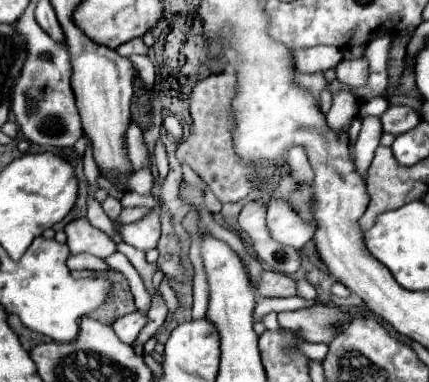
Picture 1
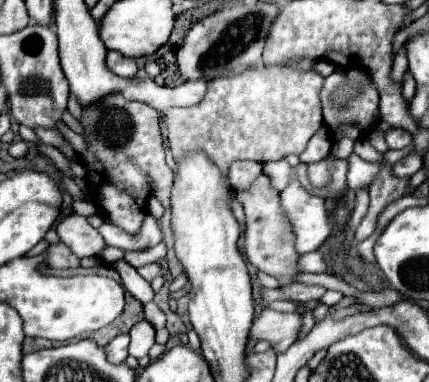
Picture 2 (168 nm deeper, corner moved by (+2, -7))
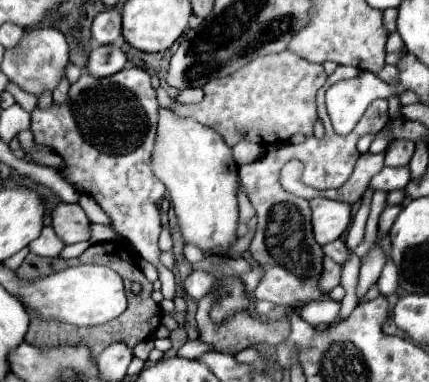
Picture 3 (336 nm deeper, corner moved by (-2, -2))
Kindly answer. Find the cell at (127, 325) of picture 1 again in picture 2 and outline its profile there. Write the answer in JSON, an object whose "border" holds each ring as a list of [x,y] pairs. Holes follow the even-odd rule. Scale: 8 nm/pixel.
{"border":[[[120,334],[116,336],[104,350],[108,356],[108,362],[112,364],[122,364],[128,356],[128,344],[130,344],[130,336],[128,334]]]}

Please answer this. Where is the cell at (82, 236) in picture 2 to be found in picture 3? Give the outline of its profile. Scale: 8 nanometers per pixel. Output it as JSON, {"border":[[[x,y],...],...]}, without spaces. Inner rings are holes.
{"border":[[[60,203],[52,213],[52,227],[66,245],[90,239],[90,219],[80,205]]]}

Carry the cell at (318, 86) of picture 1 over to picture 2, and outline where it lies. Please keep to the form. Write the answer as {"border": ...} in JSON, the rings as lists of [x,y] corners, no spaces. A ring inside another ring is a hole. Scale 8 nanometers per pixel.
{"border":[[[252,66],[244,72],[228,78],[214,78],[208,82],[204,100],[190,108],[170,108],[164,116],[168,128],[168,142],[174,158],[178,160],[184,152],[204,150],[218,168],[226,174],[234,160],[256,160],[270,162],[286,158],[288,154],[300,156],[306,150],[308,140],[322,126],[320,88],[324,78],[314,70],[296,70],[290,66]]]}

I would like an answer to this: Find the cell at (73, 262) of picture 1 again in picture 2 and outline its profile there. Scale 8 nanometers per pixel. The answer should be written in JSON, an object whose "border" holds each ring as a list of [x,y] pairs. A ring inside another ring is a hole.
{"border":[[[62,242],[48,244],[48,248],[44,250],[44,258],[46,258],[46,264],[52,266],[52,268],[74,268],[74,266],[80,266],[80,260],[76,256],[72,256],[70,248],[66,248]]]}

